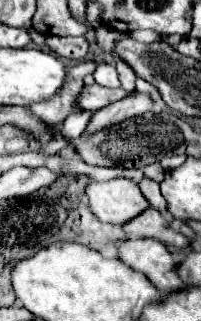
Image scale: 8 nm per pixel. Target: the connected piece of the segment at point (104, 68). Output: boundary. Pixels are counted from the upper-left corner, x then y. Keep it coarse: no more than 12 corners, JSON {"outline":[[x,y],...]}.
{"outline":[[98,65],[94,79],[102,87],[118,87],[112,65]]}

